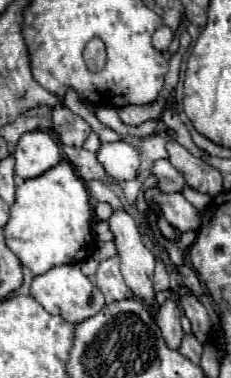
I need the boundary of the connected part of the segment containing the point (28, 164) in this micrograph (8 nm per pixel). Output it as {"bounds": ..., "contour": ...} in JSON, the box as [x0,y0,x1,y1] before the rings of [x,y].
{"bounds":[16,132,62,180],"contour":[[[28,132],[20,138],[16,146],[16,174],[24,180],[38,178],[52,166],[60,164],[62,154],[58,142],[52,138],[50,132]]]}

